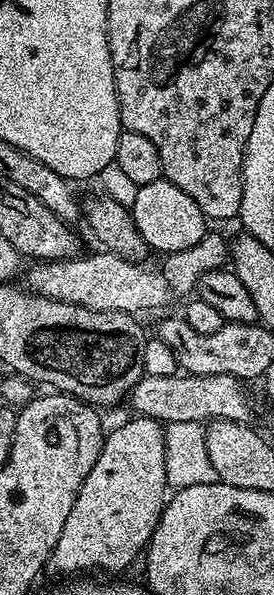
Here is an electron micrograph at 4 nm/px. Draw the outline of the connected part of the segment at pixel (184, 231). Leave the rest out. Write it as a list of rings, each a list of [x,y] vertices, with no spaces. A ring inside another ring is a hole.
[[[163,177],[158,181],[150,181],[150,185],[138,187],[137,197],[130,210],[138,233],[153,252],[185,251],[198,245],[198,241],[202,241],[206,233],[206,227],[204,227],[206,217],[194,201],[194,197],[186,197],[186,193],[178,189],[178,185]]]

